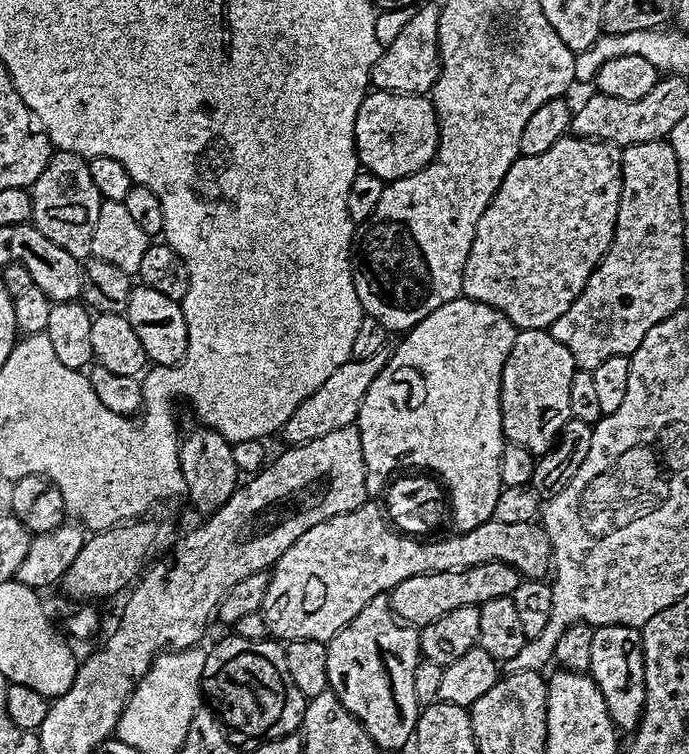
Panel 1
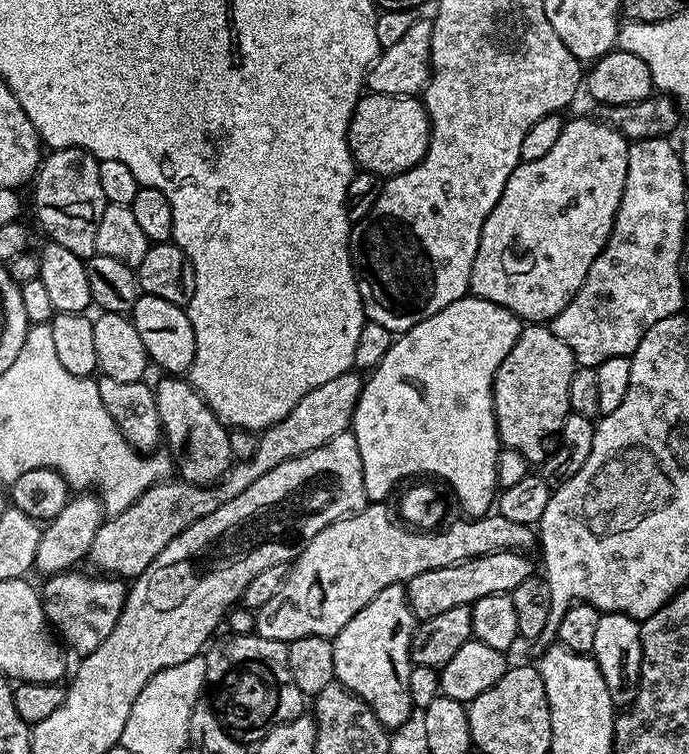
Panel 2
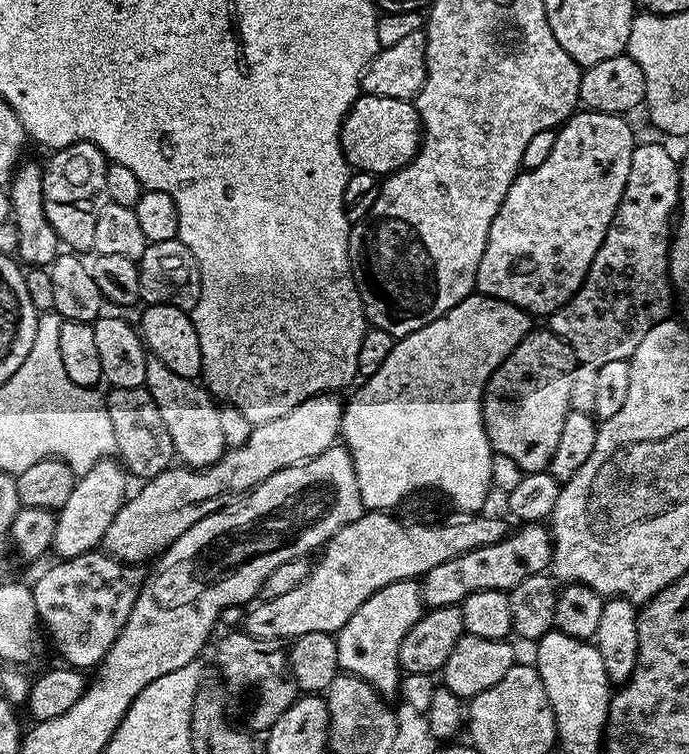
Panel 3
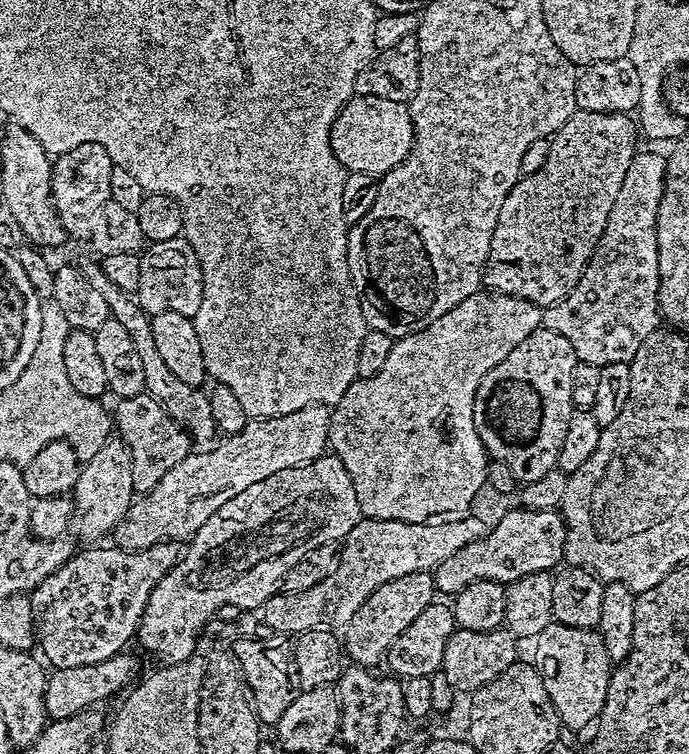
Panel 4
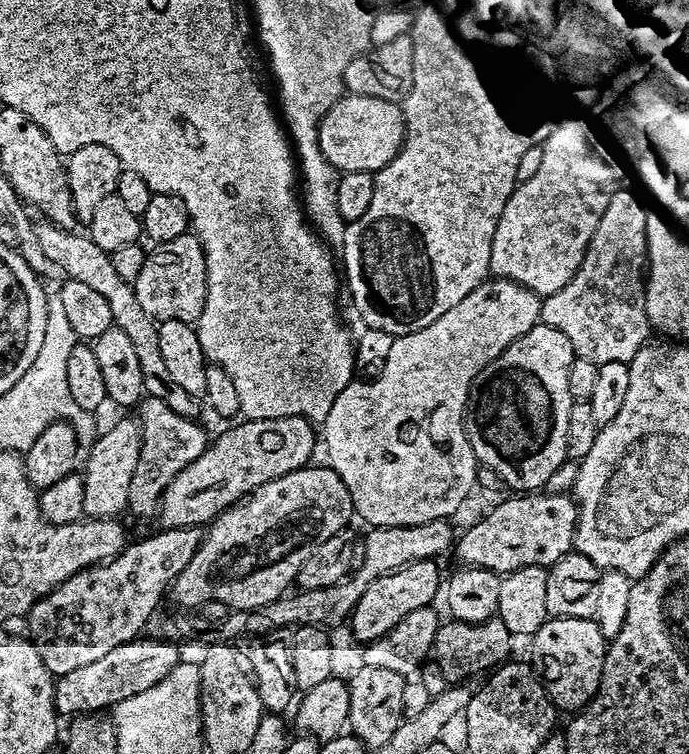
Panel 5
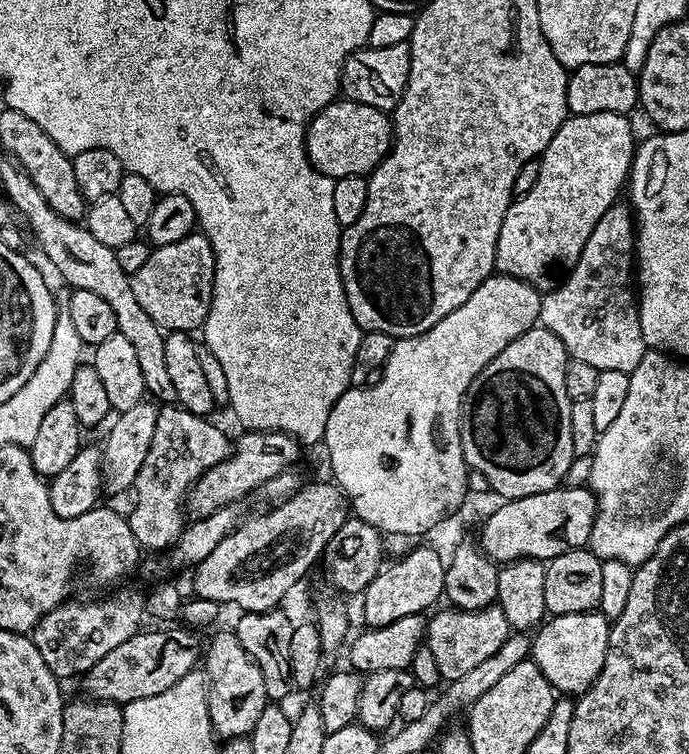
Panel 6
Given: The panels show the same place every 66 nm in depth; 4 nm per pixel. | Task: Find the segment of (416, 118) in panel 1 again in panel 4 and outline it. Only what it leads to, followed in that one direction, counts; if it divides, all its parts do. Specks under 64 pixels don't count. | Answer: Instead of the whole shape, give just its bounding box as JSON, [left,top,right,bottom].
[330,95,413,178]

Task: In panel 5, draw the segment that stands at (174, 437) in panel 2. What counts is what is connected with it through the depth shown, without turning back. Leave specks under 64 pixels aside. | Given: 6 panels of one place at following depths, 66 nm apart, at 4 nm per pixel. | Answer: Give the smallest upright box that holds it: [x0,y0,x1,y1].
[35,218,208,426]

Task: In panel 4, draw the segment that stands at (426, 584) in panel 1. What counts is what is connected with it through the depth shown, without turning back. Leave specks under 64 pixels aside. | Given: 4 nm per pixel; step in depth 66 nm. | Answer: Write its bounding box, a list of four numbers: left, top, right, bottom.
[432,508,568,598]

